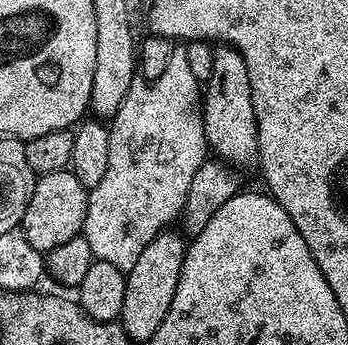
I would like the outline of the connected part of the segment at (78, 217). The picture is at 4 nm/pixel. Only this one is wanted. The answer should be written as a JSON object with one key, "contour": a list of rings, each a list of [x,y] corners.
{"contour":[[[69,170],[55,174],[42,174],[36,179],[36,184],[31,192],[30,202],[26,206],[25,216],[20,222],[23,235],[29,240],[33,248],[39,253],[46,254],[57,246],[65,244],[68,240],[82,233],[85,213],[88,211],[88,189],[81,184]]]}

